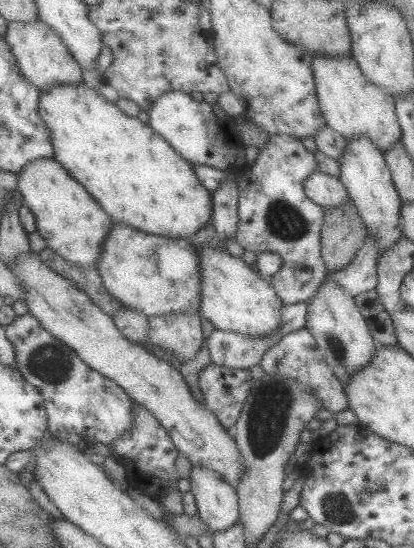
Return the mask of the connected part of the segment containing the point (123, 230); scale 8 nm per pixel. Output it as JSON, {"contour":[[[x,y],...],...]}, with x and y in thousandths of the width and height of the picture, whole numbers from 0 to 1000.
{"contour":[[[280,409],[263,434],[254,438],[237,489],[268,536],[283,540],[304,558],[336,562],[341,569],[372,578],[403,573],[486,573],[493,553],[493,489],[486,485],[486,464],[459,434],[389,431],[343,423],[321,412]]]}

